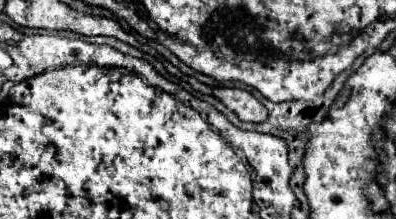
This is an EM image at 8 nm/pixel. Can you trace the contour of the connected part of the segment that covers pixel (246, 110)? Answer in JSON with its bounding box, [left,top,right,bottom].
[191,80,267,122]

